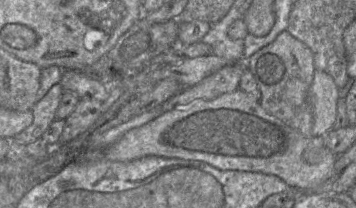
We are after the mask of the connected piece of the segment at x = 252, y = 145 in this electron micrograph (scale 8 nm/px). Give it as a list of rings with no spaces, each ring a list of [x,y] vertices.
[[[235,90],[211,100],[199,99],[166,111],[156,119],[126,132],[102,155],[116,162],[147,156],[179,158],[207,163],[222,171],[274,175],[289,187],[309,190],[331,175],[337,159],[322,136],[305,136],[267,113],[260,101]]]

